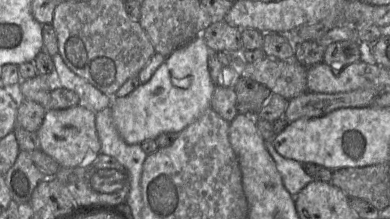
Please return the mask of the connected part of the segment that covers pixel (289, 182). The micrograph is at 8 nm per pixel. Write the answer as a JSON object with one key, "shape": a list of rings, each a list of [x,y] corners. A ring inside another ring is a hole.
{"shape":[[[266,140],[265,147],[275,161],[283,184],[290,195],[295,197],[308,183],[314,180],[303,170],[302,163],[281,156],[273,146],[272,140]]]}

